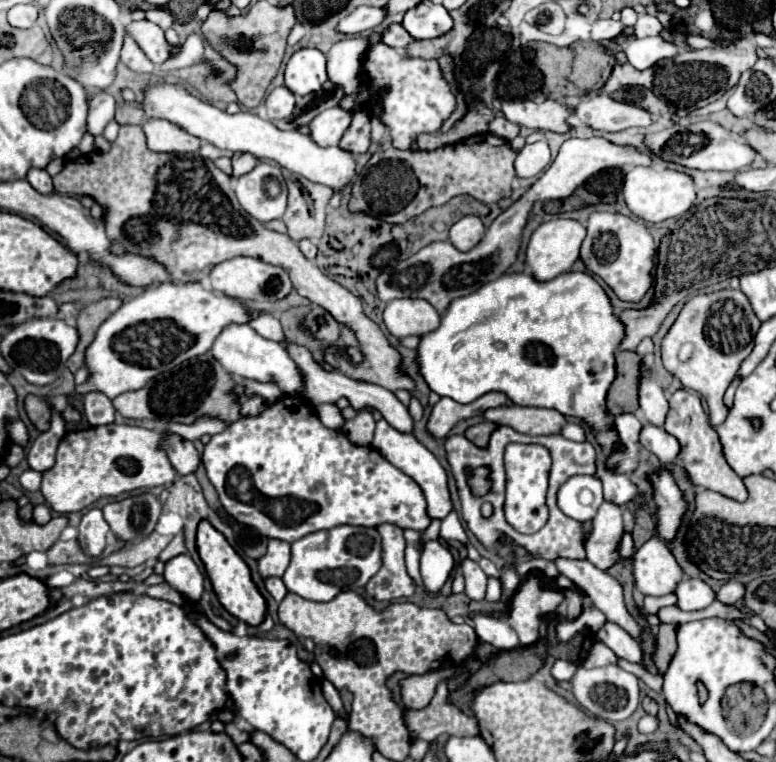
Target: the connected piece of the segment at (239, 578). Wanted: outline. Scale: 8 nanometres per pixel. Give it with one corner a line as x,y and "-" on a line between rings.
203,520
197,528
197,550
199,550
199,556
205,564
205,570
207,570
209,578
211,578
213,590
219,596
219,602
223,604
223,608
229,614
233,614
237,620
241,620
249,626
259,626
265,620
265,614
267,614
267,600
261,596
257,586
253,584
249,566
231,548
231,544
225,540
225,536
221,532
217,532
207,520

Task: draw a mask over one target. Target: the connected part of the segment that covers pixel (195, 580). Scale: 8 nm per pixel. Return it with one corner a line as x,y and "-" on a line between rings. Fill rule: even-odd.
177,554
165,562
165,580
179,590
189,604
199,602
203,594
203,576
189,554

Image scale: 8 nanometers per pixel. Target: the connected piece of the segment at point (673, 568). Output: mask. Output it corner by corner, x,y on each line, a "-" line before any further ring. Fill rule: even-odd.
651,538
633,554
633,578
645,596
665,596
683,580
683,570
665,542

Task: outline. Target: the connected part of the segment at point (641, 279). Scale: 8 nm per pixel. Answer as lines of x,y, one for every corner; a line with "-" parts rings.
593,212
587,224
587,238
581,246
581,260
585,266
601,276
621,300
639,302
651,288
651,272
655,268
657,246
643,222
627,218
623,214

